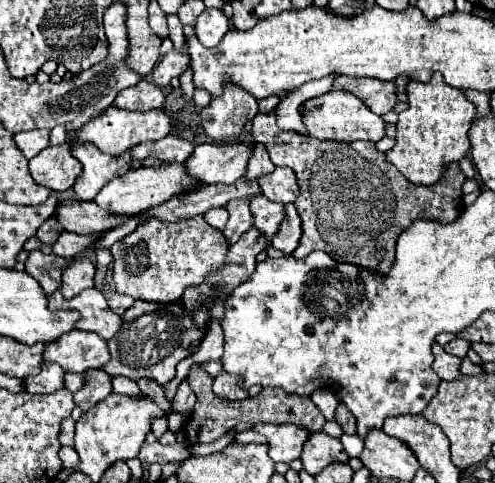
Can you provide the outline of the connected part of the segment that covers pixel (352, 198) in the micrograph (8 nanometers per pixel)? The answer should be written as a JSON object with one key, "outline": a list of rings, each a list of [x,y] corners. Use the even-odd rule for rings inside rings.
{"outline":[[[275,109],[269,113],[257,113],[253,117],[253,141],[263,143],[271,161],[279,167],[291,167],[299,179],[301,195],[295,201],[295,207],[303,221],[303,237],[299,247],[293,251],[295,257],[305,257],[315,249],[323,249],[335,261],[355,263],[367,269],[375,269],[381,273],[389,273],[389,265],[393,263],[393,251],[397,235],[411,225],[417,217],[439,219],[439,221],[455,221],[463,211],[463,183],[465,175],[459,165],[449,165],[445,175],[429,187],[409,183],[393,165],[385,161],[385,153],[375,149],[371,141],[351,141],[351,143],[337,143],[337,141],[317,141],[313,137],[305,137],[297,131],[283,131],[277,127],[277,113]]]}

